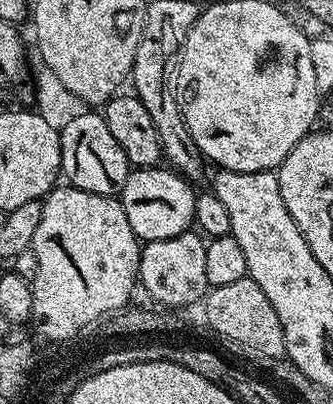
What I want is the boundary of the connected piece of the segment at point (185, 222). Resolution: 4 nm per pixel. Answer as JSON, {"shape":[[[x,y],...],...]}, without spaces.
{"shape":[[[162,165],[131,170],[128,181],[124,181],[120,198],[124,217],[128,217],[128,225],[132,225],[132,233],[136,238],[151,243],[191,230],[196,191],[189,186],[193,187],[177,171]]]}

